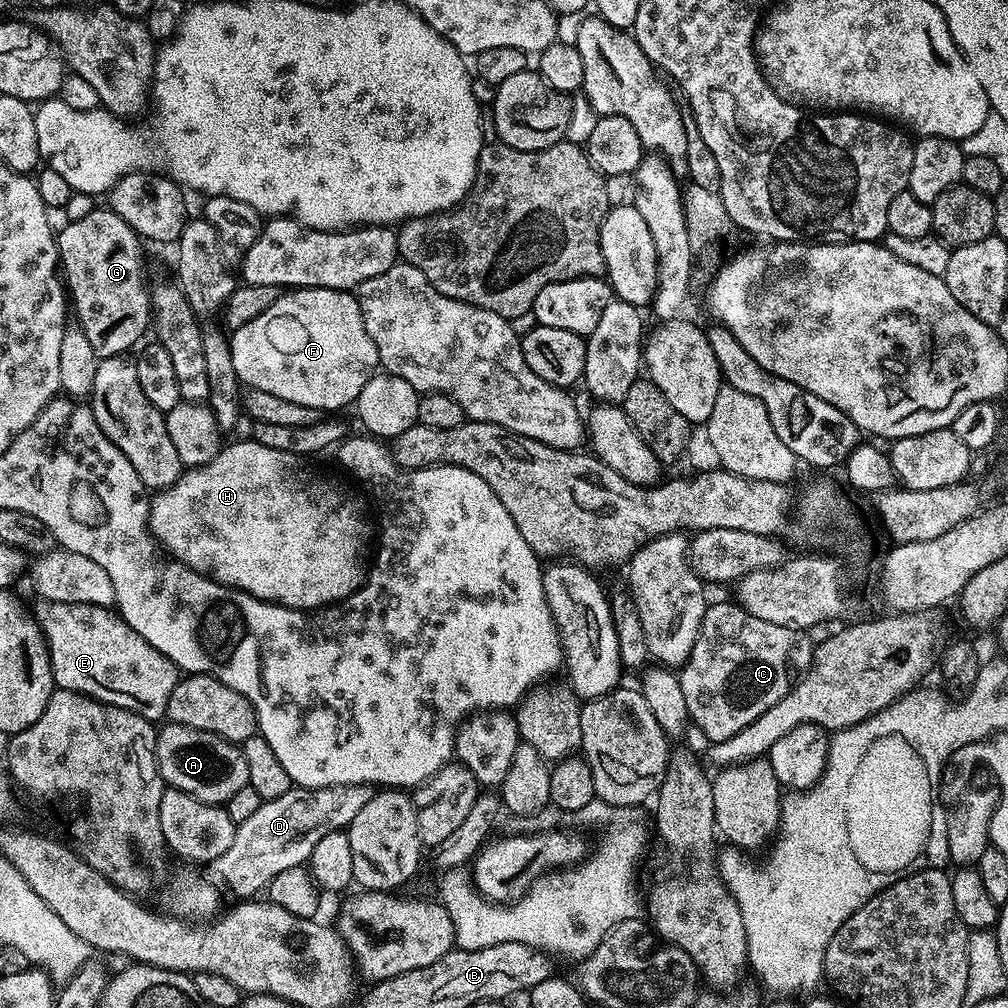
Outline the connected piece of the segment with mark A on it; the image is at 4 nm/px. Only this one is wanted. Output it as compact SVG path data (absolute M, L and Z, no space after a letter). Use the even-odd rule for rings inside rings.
M171 722L165 725L156 734L156 766L167 787L182 790L198 798L198 802L224 806L237 790L248 784L246 758L241 745L231 744L206 730L194 730Z

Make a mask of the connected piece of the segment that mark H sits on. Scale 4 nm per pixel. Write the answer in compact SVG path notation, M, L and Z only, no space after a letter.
M236 440L232 444L225 443L220 452L202 468L188 468L178 482L169 488L157 491L150 500L150 526L153 535L171 552L177 559L196 569L197 572L211 574L215 579L229 585L244 589L251 596L260 600L271 600L278 604L284 604L288 608L302 608L315 610L326 608L330 604L338 604L347 596L357 592L360 585L366 579L366 560L364 555L368 552L368 524L364 521L364 508L356 496L351 496L344 488L323 480L318 473L306 465L300 464L301 457L295 452L283 452L274 450L270 446L262 446L256 440Z

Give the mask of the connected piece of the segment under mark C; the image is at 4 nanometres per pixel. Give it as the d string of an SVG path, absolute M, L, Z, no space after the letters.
M739 603L716 604L705 607L702 626L690 656L679 669L682 694L686 697L686 706L691 723L704 731L708 742L725 740L738 730L750 726L770 706L774 706L782 697L792 691L794 685L812 666L814 640L807 631L798 628L778 626L741 608Z

